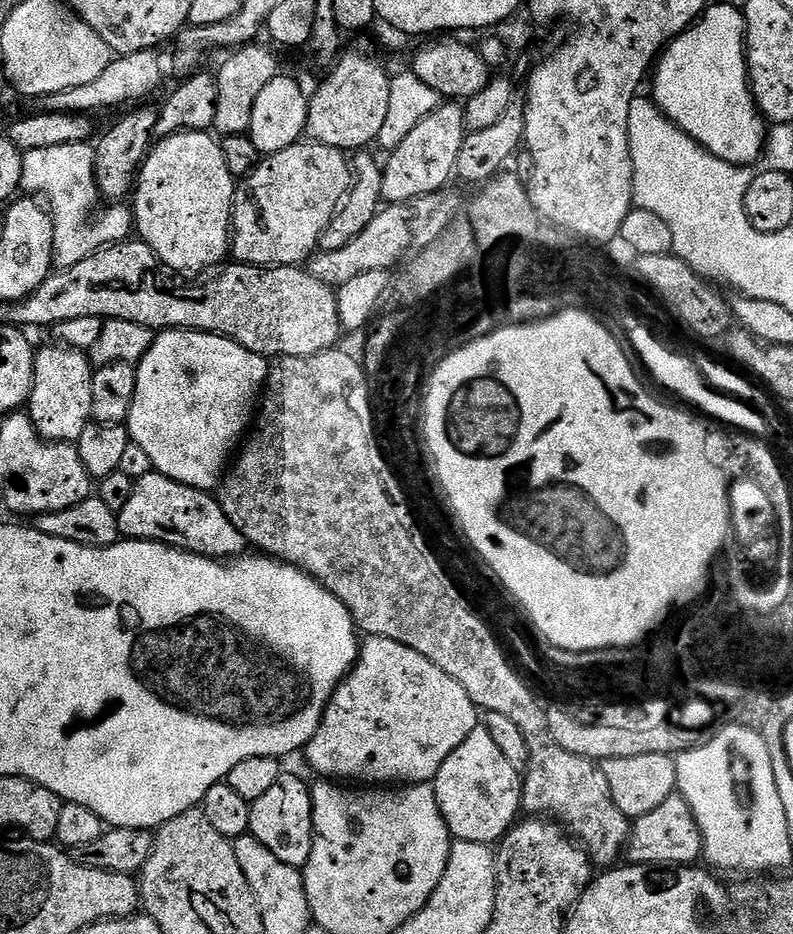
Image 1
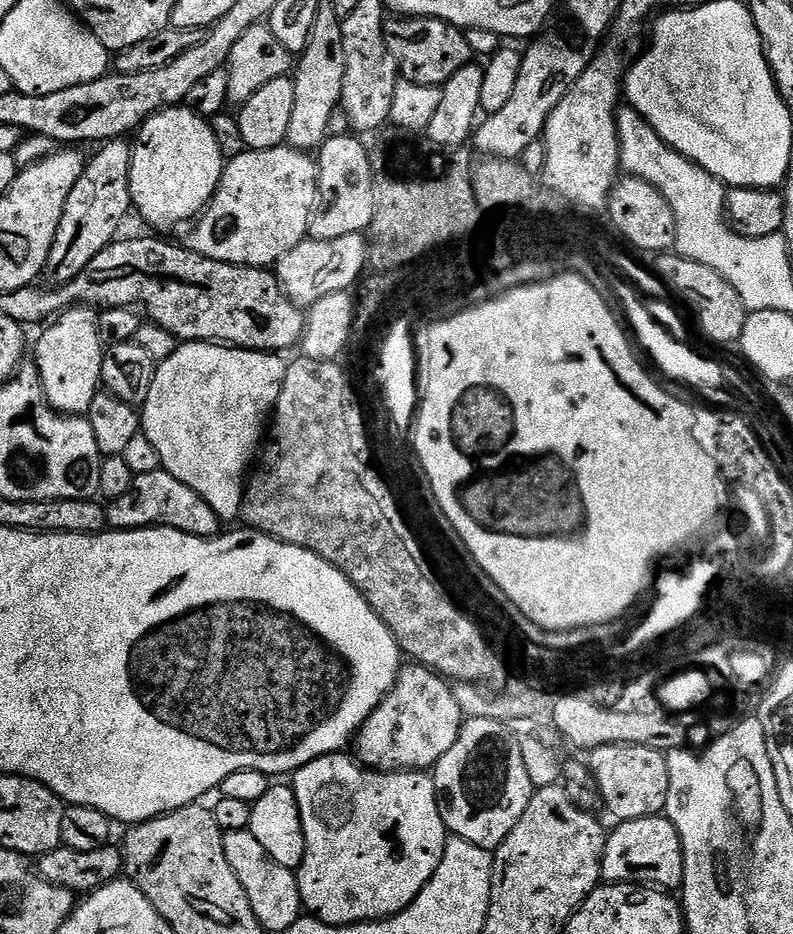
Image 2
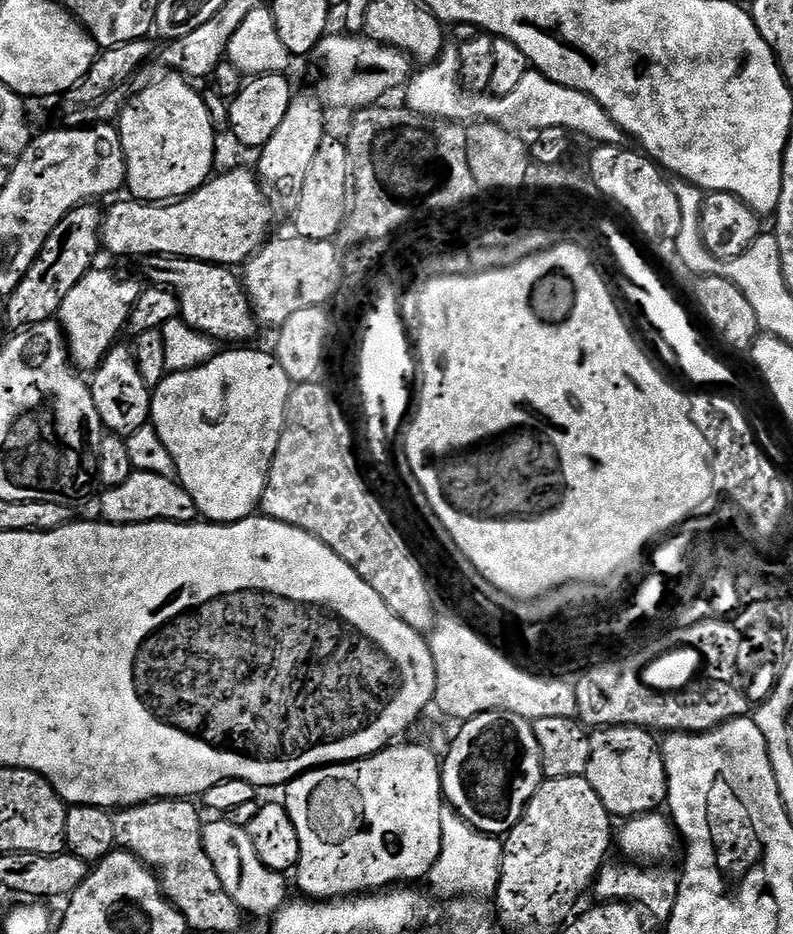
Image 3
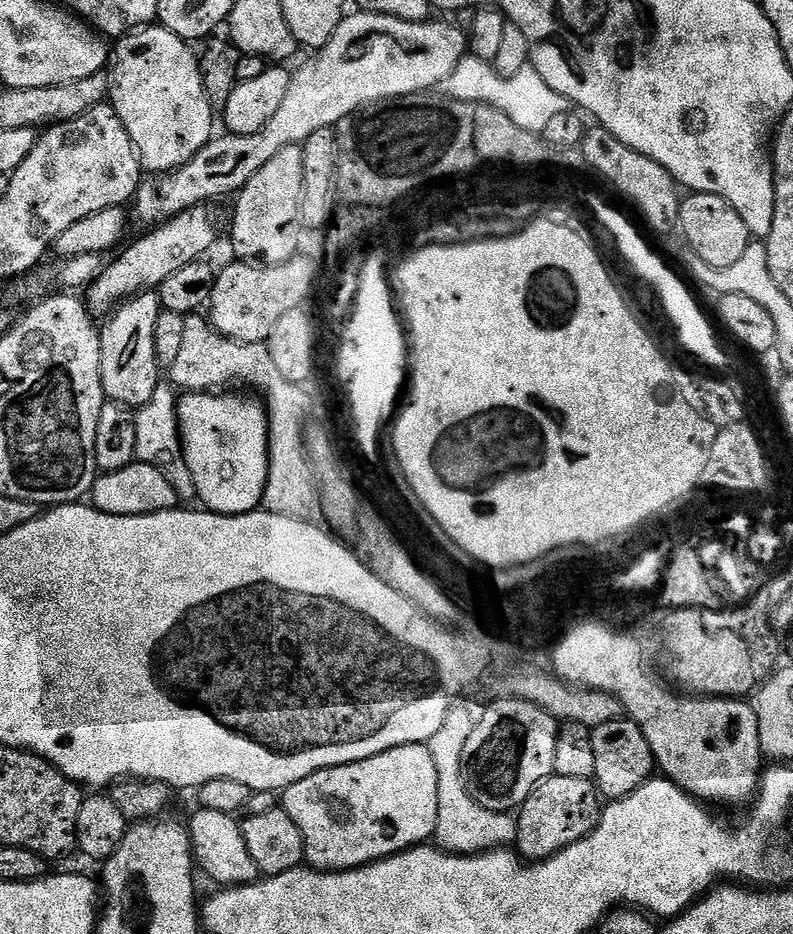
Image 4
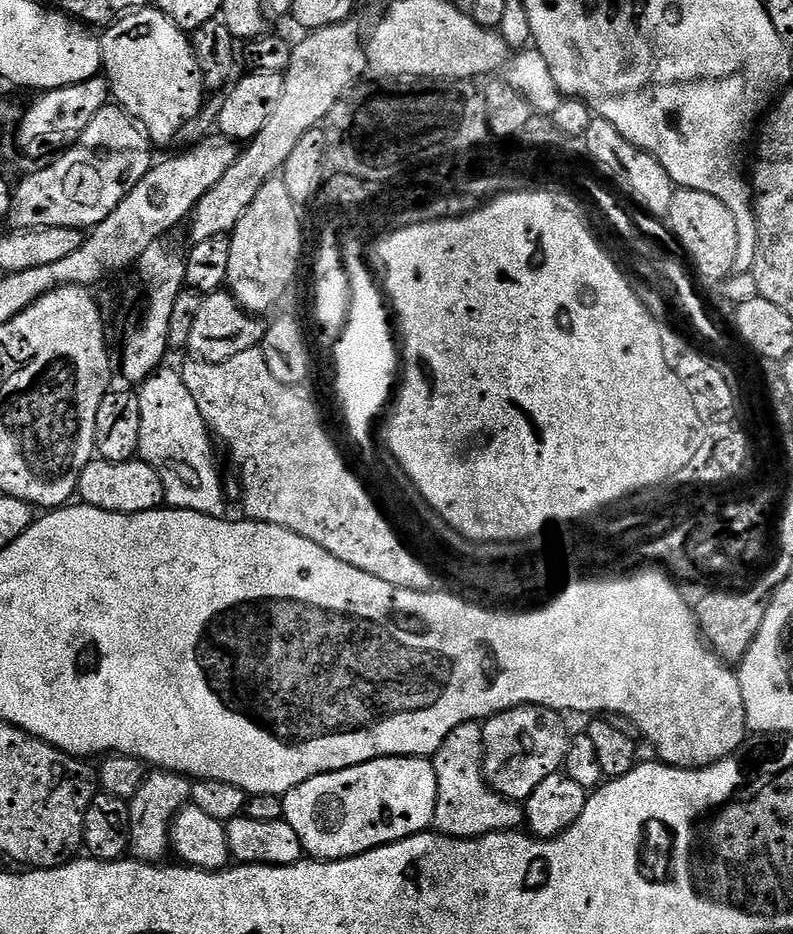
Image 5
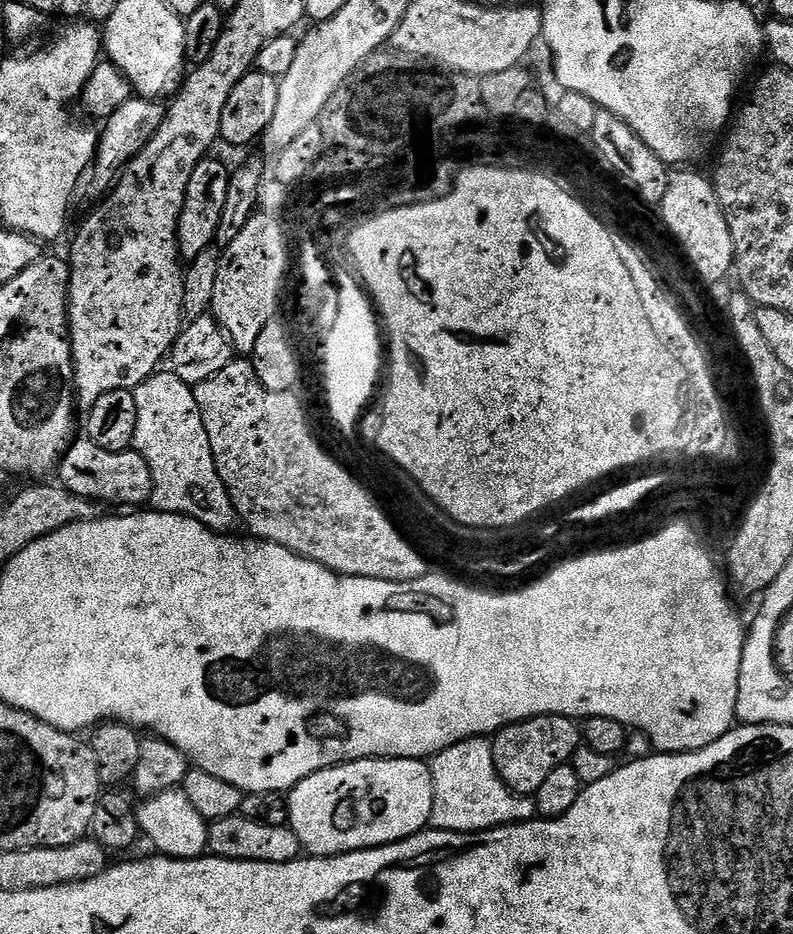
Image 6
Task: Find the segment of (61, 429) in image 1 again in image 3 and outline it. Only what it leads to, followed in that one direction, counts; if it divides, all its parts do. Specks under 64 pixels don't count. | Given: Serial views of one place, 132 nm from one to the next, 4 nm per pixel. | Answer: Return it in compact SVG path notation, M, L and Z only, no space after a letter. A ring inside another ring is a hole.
M88 272L66 294L60 307L58 323L64 330L64 339L68 345L69 357L81 373L91 374L100 367L106 354L117 343L116 335L127 329L128 318L138 302L142 284L136 280L123 280L112 272Z

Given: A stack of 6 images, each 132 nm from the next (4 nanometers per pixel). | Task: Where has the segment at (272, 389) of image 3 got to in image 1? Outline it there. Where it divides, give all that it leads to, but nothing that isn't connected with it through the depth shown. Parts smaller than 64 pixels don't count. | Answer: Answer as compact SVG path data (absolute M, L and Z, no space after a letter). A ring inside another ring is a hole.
M191 330L161 331L150 346L150 350L143 356L139 364L136 365L138 386L134 392L134 402L130 406L130 414L126 421L131 443L142 446L142 450L146 450L146 455L150 458L153 469L161 472L166 478L170 478L174 482L185 484L191 488L197 488L206 493L211 493L213 490L219 489L220 481L224 479L226 469L229 467L238 445L245 439L246 433L253 423L254 413L258 408L258 401L261 399L262 393L268 383L269 371L270 364L265 357L246 350L246 346L238 346L238 342L234 342L225 336L216 336L213 332L194 332Z

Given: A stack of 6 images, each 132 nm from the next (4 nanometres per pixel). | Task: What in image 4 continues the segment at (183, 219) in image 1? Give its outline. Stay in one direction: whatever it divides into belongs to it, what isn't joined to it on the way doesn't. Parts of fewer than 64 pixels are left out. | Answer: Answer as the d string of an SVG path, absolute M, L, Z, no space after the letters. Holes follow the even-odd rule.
M145 26L130 32L127 36L119 37L115 44L114 63L110 68L110 103L116 117L130 134L130 142L136 147L136 155L140 157L141 169L148 174L159 174L186 166L186 162L190 162L190 158L194 158L194 154L207 146L214 136L214 110L202 86L197 53L188 49L191 48L189 41L178 38L178 34L170 34L170 30L159 26Z

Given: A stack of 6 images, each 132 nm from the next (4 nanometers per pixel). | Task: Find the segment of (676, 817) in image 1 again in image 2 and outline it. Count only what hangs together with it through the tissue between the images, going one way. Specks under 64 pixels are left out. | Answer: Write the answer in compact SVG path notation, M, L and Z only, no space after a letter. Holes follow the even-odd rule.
M667 815L621 820L615 827L607 833L602 854L600 875L607 883L655 886L661 890L676 890L683 885L682 838Z

